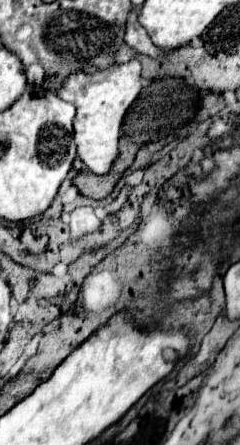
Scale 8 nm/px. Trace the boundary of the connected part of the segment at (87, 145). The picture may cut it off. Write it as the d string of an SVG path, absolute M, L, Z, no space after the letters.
M129 60L127 64L119 64L107 68L107 72L75 72L65 82L63 88L57 88L55 94L65 100L73 102L77 108L75 122L73 122L73 136L77 144L77 156L93 174L109 172L113 160L119 154L119 132L123 124L123 116L127 108L135 102L141 92L141 64L137 60Z

